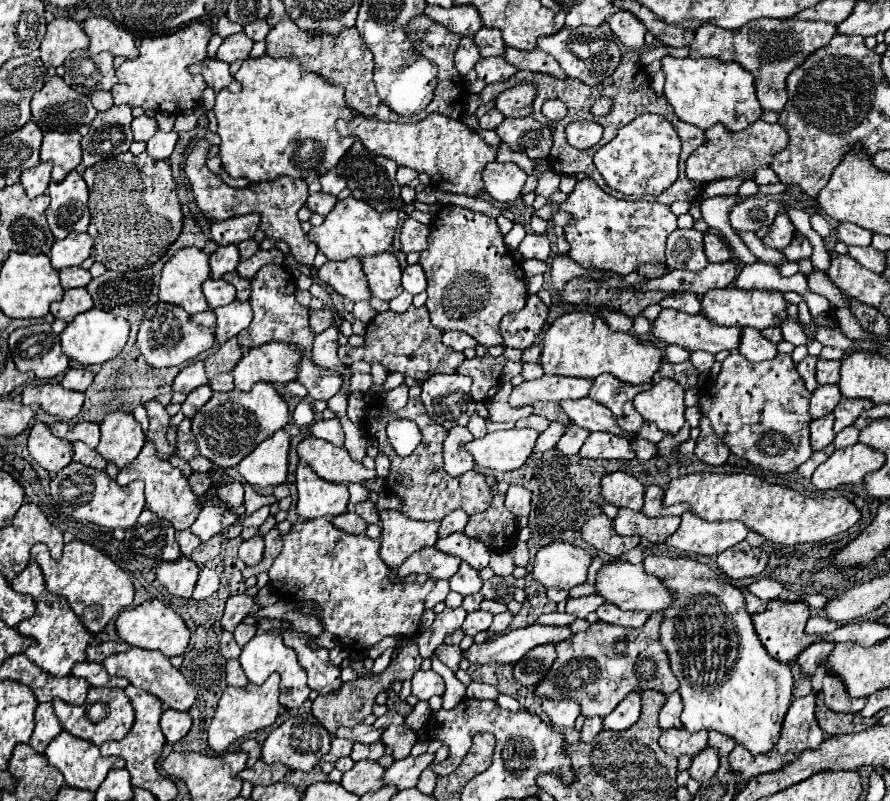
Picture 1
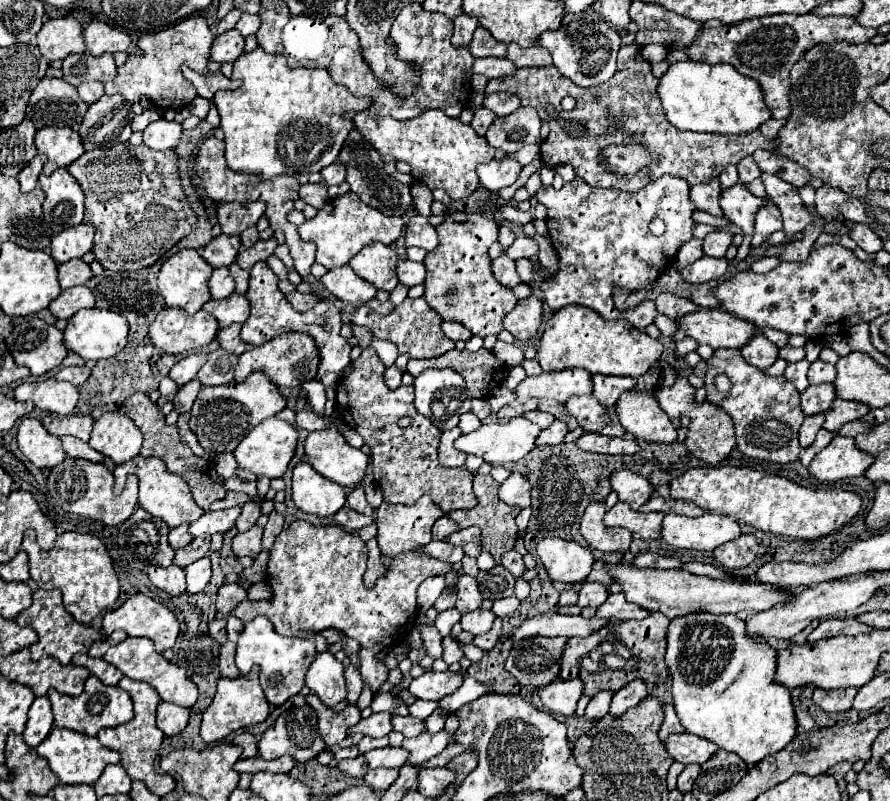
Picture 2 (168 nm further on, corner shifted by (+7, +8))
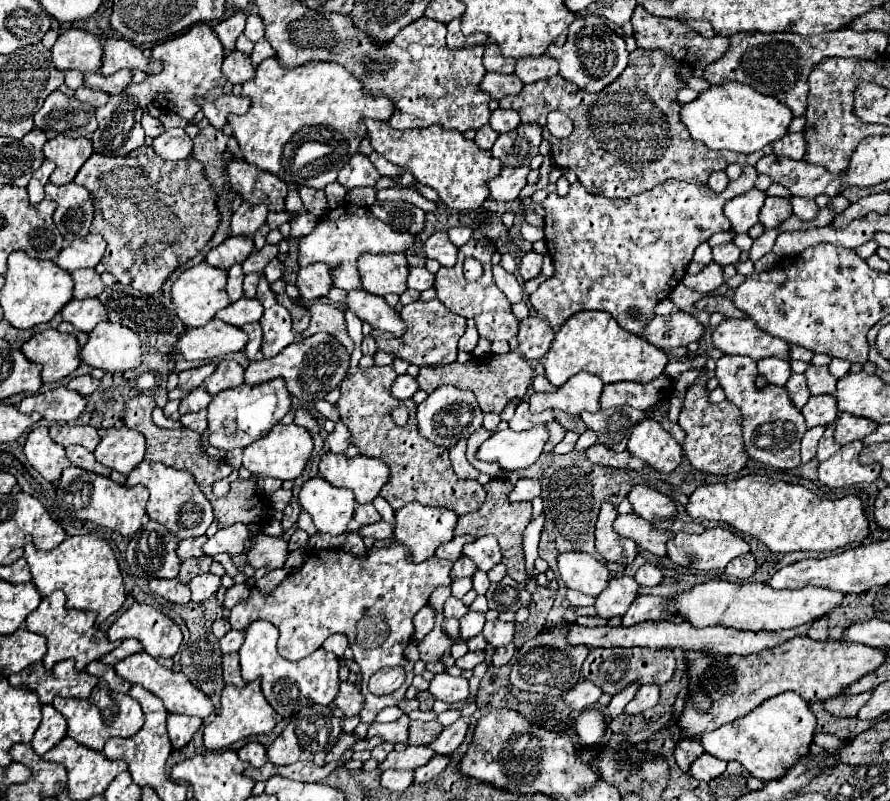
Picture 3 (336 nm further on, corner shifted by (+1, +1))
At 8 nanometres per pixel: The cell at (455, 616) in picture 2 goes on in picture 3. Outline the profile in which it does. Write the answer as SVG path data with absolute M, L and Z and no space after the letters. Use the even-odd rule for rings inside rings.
M450 597L444 603L444 617L456 617L456 619L460 619L466 611L468 611L468 607L460 599L456 599L456 597Z

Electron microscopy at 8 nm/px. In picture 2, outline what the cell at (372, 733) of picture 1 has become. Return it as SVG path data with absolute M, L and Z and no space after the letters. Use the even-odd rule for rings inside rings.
M378 712L378 714L372 714L372 716L360 720L356 726L352 726L348 730L348 734L366 734L366 736L372 736L372 738L380 738L380 736L390 734L390 730L392 730L390 714Z

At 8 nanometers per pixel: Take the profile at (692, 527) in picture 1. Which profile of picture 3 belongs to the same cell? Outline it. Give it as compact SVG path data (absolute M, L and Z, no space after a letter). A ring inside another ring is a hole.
M714 527L702 535L676 533L668 541L668 557L672 563L698 571L724 569L732 559L746 555L748 543L734 531Z

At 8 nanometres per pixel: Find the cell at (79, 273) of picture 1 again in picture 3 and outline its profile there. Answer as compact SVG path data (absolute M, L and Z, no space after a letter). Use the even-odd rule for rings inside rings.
M78 269L72 273L74 279L74 299L98 297L104 291L104 283L94 269Z

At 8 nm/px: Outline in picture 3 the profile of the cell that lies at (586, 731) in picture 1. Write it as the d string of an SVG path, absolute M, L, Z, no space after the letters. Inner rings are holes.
M632 683L632 685L628 685L626 689L622 689L620 693L616 693L614 697L612 697L612 701L610 701L610 705L606 707L606 713L610 715L610 717L618 717L622 711L624 711L624 707L626 707L626 703L636 695L636 691L638 691L638 683Z

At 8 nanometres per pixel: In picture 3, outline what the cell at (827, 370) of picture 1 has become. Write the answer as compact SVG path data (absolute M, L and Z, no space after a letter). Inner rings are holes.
M810 365L806 369L806 383L808 389L824 389L824 395L834 395L836 389L836 377L828 371L828 367L816 367Z

